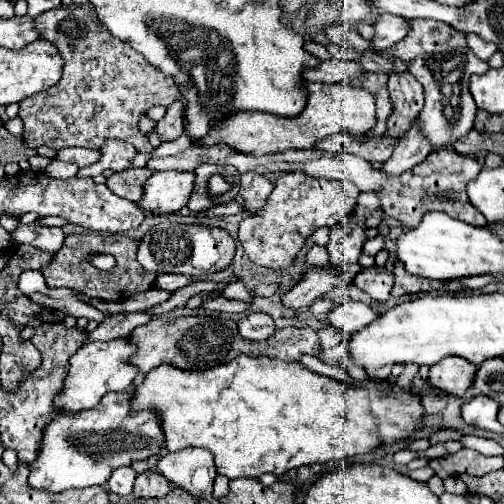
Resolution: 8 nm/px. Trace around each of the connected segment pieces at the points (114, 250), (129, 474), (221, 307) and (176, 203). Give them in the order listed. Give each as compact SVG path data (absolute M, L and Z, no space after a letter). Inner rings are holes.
M68 235L62 249L54 253L52 263L42 269L46 277L48 287L70 287L76 289L84 295L98 297L102 301L120 301L128 299L134 293L142 293L154 287L156 283L156 273L150 273L142 269L142 265L136 261L136 251L138 251L138 241L134 241L128 235ZM92 253L110 253L116 257L116 267L112 271L100 271L88 263L88 257Z
M118 467L110 479L106 481L108 489L116 495L130 495L132 487L134 487L134 479L136 479L136 471L130 467Z
M216 297L216 299L206 299L202 303L202 309L210 309L210 311L220 311L220 313L242 313L246 311L250 305L244 301L236 301L236 299L226 299L226 297Z
M158 171L144 185L142 201L136 205L152 215L170 215L180 211L190 197L194 173L180 171Z

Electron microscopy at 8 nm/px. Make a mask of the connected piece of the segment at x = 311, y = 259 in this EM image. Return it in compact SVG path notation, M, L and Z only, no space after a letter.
M314 245L308 253L306 253L306 263L310 267L326 267L330 263L330 257L328 257L328 251L320 245Z

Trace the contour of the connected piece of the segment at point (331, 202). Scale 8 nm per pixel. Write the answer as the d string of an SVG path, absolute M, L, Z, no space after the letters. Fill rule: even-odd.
M300 171L284 173L282 177L278 177L276 187L268 197L268 203L254 215L240 221L238 239L250 261L274 269L288 267L294 255L304 245L306 237L312 235L312 231L318 227L338 225L354 209L358 195L360 189L348 181L312 179ZM254 229L262 229L264 233L254 233Z

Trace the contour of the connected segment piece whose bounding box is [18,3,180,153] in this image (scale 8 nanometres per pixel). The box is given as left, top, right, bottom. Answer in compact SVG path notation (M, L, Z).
M90 3L56 7L34 17L34 23L40 39L54 43L64 67L62 77L54 87L30 95L20 103L18 117L24 121L24 143L30 145L30 149L40 145L54 149L100 149L106 141L118 139L132 143L138 153L150 153L154 147L138 131L138 121L150 107L170 105L180 99L180 89L172 77L164 77L142 57L142 53L112 37L98 21Z

